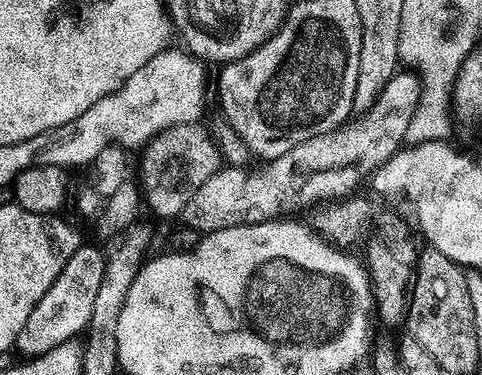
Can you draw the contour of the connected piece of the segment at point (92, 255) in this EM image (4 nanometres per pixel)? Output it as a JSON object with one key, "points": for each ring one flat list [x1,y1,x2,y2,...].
{"points":[[88,244,78,246,71,260,67,260,63,272,59,272,55,284,51,284,43,300,35,304,35,312,31,312,27,324,23,324,23,332,17,337,16,349,26,350,26,355,36,356,76,339,89,325,91,308,95,308,95,295,99,293,104,271,105,256,100,249,96,250]]}

